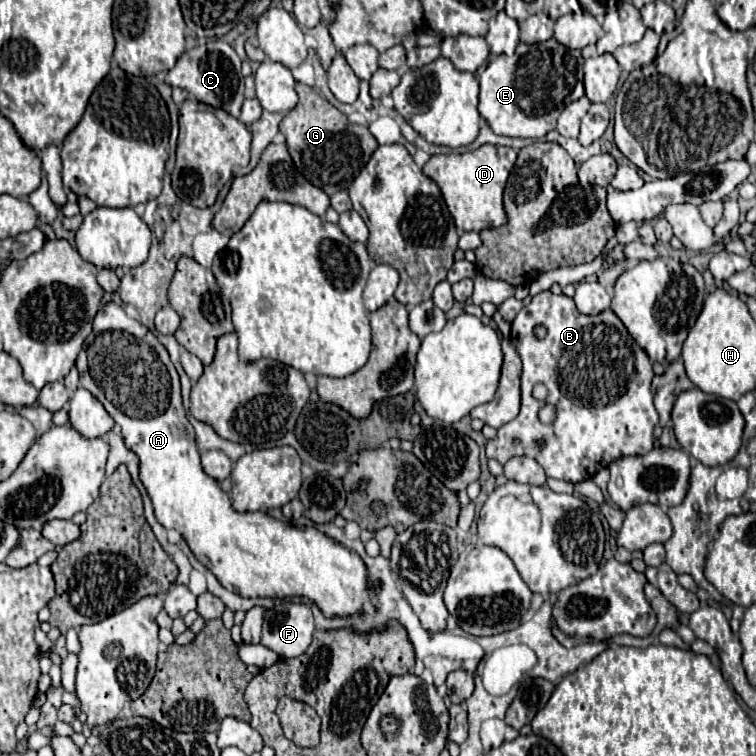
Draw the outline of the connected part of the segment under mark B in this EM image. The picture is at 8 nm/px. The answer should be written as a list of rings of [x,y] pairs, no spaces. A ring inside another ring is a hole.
[[[550,290],[540,292],[518,312],[516,320],[512,322],[512,344],[516,346],[524,364],[522,408],[512,422],[498,428],[498,436],[494,440],[488,440],[488,458],[496,458],[500,464],[506,464],[514,456],[532,456],[546,470],[548,478],[576,484],[592,478],[600,468],[610,466],[622,456],[644,456],[654,448],[652,430],[658,424],[658,412],[654,408],[654,394],[650,388],[654,378],[652,362],[612,310],[600,312],[598,316],[584,316],[576,310],[572,298],[564,294],[556,296]],[[536,326],[546,328],[544,338],[534,334],[532,328]],[[536,384],[544,384],[548,388],[546,400],[536,400],[532,396],[532,388]],[[544,402],[558,408],[552,426],[546,426],[538,420],[538,410],[544,406]],[[514,438],[520,442],[514,444]]]

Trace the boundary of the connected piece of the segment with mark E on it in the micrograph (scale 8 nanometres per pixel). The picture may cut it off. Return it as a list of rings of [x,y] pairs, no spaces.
[[[554,38],[540,44],[520,44],[514,56],[498,56],[488,62],[480,80],[478,112],[494,134],[510,138],[544,138],[556,128],[556,120],[564,110],[566,90],[566,48]]]

